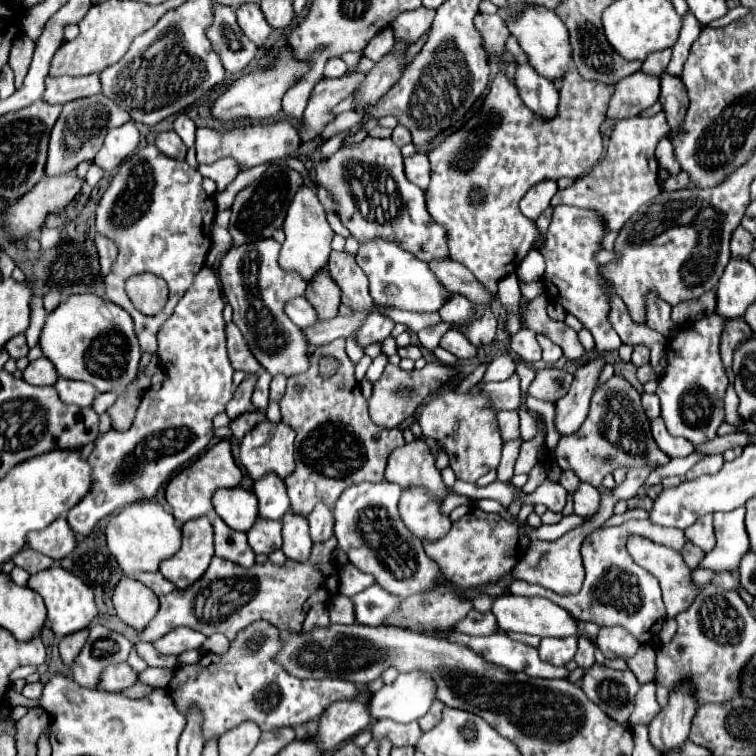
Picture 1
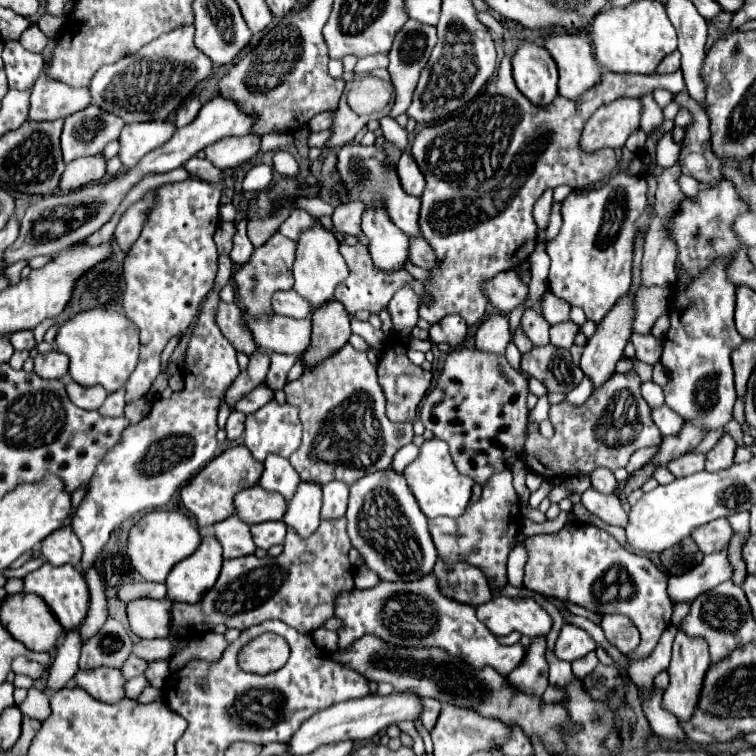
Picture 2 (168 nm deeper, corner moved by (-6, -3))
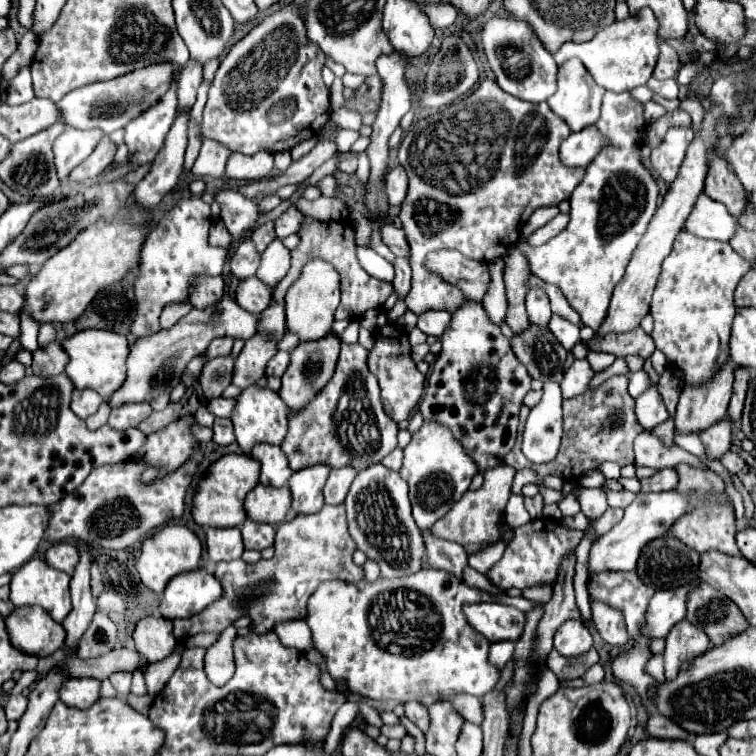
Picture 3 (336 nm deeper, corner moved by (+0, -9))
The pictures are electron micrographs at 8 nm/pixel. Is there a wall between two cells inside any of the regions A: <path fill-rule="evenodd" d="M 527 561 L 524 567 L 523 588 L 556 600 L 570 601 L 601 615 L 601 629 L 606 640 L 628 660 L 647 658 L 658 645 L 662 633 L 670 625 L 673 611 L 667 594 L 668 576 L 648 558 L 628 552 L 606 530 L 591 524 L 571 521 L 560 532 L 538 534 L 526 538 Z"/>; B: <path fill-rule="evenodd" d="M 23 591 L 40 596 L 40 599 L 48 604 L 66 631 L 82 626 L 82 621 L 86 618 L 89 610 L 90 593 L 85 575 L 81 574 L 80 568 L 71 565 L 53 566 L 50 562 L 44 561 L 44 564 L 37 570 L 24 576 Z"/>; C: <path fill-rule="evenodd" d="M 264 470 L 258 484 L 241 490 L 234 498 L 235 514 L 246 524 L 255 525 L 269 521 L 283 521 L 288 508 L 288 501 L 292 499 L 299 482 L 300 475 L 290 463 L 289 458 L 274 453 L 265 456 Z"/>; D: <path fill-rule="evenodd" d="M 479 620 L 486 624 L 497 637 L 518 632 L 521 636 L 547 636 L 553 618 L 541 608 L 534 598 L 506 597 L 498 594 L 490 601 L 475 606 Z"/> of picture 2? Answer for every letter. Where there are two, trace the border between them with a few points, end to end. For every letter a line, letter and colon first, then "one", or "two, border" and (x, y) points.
A: two, border (601, 615), (611, 612), (623, 613), (635, 625), (640, 639), (636, 647), (626, 655)
B: one
C: two, border (257, 484), (265, 489), (278, 492), (287, 501)
D: one

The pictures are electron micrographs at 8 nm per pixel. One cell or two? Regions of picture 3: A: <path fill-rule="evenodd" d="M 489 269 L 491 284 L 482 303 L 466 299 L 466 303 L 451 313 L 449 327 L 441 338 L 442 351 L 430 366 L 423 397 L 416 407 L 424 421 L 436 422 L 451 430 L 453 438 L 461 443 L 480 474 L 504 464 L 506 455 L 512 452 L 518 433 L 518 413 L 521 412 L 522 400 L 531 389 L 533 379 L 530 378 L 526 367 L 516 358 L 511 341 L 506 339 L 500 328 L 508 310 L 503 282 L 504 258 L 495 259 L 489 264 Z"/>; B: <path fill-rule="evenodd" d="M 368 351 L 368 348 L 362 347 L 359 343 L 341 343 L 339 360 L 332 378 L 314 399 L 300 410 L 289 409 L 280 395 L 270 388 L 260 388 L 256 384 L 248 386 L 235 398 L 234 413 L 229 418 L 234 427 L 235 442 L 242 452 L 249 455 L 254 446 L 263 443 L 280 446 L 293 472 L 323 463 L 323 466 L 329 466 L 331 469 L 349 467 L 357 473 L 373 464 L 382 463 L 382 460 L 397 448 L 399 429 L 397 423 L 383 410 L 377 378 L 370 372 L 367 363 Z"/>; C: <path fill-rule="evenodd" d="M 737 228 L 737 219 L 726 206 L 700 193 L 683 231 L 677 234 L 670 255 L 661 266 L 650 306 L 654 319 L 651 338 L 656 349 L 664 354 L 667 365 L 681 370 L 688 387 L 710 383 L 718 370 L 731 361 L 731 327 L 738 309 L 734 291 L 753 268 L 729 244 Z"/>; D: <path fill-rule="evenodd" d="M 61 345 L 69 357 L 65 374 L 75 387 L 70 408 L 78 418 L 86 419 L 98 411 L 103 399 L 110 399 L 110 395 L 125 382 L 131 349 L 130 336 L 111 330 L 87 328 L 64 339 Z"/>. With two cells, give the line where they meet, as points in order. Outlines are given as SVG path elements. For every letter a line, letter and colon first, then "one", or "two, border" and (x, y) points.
A: two, border (482, 303), (481, 305), (486, 316), (499, 327)
B: two, border (289, 409), (287, 412), (288, 426), (280, 446)
C: two, border (683, 231), (688, 231), (699, 237), (728, 242)
D: two, border (75, 389), (93, 389), (102, 399)

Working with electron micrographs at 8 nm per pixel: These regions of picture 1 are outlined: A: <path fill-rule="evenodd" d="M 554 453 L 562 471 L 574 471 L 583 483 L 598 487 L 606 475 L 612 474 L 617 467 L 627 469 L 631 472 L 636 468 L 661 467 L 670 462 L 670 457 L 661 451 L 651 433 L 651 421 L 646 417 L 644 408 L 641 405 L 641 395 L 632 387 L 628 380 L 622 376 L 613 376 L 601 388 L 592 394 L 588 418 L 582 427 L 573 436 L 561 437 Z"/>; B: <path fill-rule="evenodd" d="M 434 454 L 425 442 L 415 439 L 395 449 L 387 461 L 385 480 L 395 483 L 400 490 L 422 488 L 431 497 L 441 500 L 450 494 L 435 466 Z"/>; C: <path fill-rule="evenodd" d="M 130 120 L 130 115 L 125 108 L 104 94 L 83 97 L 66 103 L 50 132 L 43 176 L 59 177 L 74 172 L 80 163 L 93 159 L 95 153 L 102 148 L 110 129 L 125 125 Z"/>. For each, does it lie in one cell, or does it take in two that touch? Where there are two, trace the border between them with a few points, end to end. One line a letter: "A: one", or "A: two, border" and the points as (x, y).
A: one
B: one
C: one

